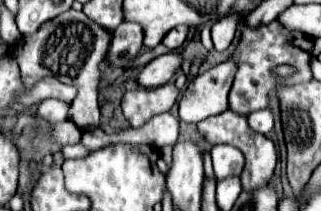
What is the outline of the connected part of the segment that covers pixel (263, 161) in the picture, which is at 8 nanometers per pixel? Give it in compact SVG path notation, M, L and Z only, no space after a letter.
M225 110L217 116L209 116L205 120L201 120L197 124L199 132L205 136L205 140L209 144L231 144L235 148L239 148L245 156L245 168L241 172L241 184L243 184L243 190L255 190L255 188L261 188L265 186L271 176L273 176L273 170L275 170L275 164L277 164L277 150L275 150L275 144L259 134L259 132L253 132L249 128L249 122L247 122L247 116L243 114L237 114L237 112L231 112L231 110Z

